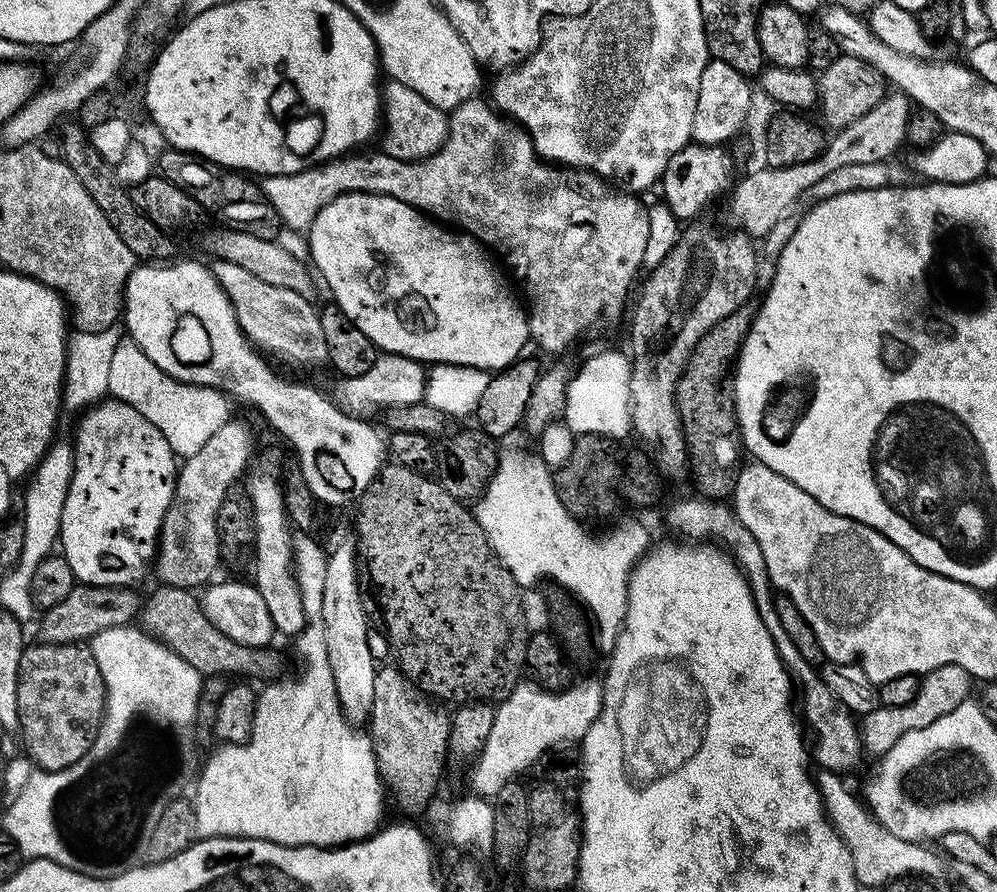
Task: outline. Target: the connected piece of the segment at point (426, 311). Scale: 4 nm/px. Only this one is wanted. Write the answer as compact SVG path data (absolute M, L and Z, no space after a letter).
M369 192L342 194L338 198L334 198L334 202L330 202L322 208L314 218L312 227L307 229L306 235L310 260L316 263L315 271L318 276L318 271L320 271L321 278L328 283L328 288L332 291L333 298L336 299L333 300L335 307L340 308L342 314L346 314L346 318L350 318L350 322L354 322L354 326L358 326L358 330L362 330L362 334L366 334L366 338L370 338L370 342L374 342L381 353L405 356L411 360L427 362L432 366L461 364L471 368L480 368L482 371L492 374L499 369L507 368L509 364L515 364L517 360L521 359L523 352L520 351L526 346L529 347L528 314L525 305L518 299L505 269L503 267L496 268L495 262L497 263L497 261L494 259L493 253L485 248L479 240L469 236L467 232L449 230L443 223L429 218L412 204L398 202L398 198L370 194Z

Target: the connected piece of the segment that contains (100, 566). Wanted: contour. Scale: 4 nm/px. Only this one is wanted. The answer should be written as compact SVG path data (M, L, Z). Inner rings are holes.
M105 398L95 406L88 408L79 418L81 418L80 425L76 428L76 436L74 434L76 457L73 462L73 478L69 484L69 492L66 494L65 506L62 508L58 548L79 583L110 586L111 588L130 588L139 585L139 580L147 572L149 575L150 569L153 567L158 551L160 527L164 524L168 507L172 505L172 499L176 493L178 457L172 451L170 442L166 442L162 430L158 430L158 426L154 426L154 422L146 422L146 418L142 418L142 414L138 414L138 410L134 410L134 406L126 406L126 402L121 400Z

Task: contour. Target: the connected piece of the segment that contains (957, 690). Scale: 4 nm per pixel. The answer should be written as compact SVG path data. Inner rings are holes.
M953 664L938 666L938 670L923 673L917 697L912 702L907 703L906 706L888 708L881 706L862 717L858 727L863 751L873 752L873 757L876 758L885 756L894 746L894 742L902 738L902 734L910 734L910 730L922 730L930 726L930 722L938 722L938 718L950 714L950 710L966 703L969 699L968 691L972 687L974 687L974 681L966 670L962 670L962 666Z

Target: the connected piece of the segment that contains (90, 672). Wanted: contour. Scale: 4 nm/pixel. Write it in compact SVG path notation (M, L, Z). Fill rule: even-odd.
M32 642L21 654L18 666L18 736L24 739L23 751L37 769L60 771L74 765L94 746L95 735L104 721L104 679L98 670L95 651L87 643L42 644Z

